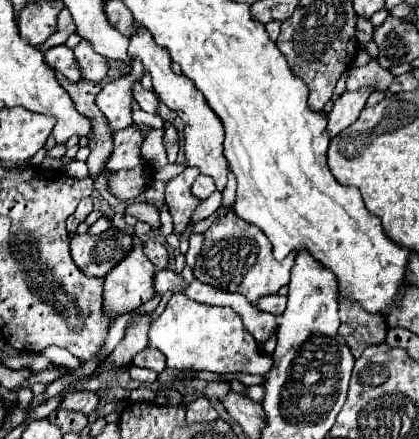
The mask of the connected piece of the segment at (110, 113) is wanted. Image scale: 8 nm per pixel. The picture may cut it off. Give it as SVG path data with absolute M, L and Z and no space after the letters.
M135 59L132 62L131 75L105 83L101 93L95 99L99 111L105 115L107 125L111 127L113 133L133 125L133 121L131 121L131 103L133 103L131 85L135 79L141 79L141 73L143 73L142 64Z

